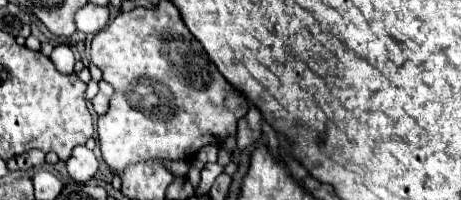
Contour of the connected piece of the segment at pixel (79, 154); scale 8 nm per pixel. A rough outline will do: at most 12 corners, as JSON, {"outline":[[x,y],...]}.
{"outline":[[73,148],[67,172],[77,182],[93,178],[99,166],[95,152]]}

